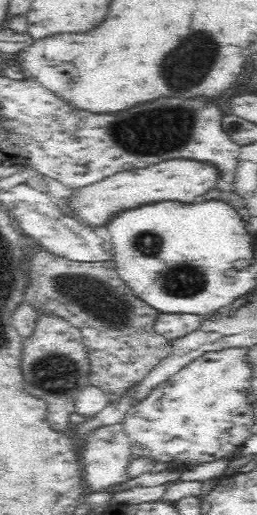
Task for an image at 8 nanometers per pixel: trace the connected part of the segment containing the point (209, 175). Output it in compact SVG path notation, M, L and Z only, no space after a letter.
M171 159L150 164L149 166L111 173L85 186L73 187L65 202L56 202L60 212L72 218L80 225L104 231L104 228L117 214L139 206L159 202L195 202L195 196L201 196L205 190L211 190L216 172L209 165L187 159Z

